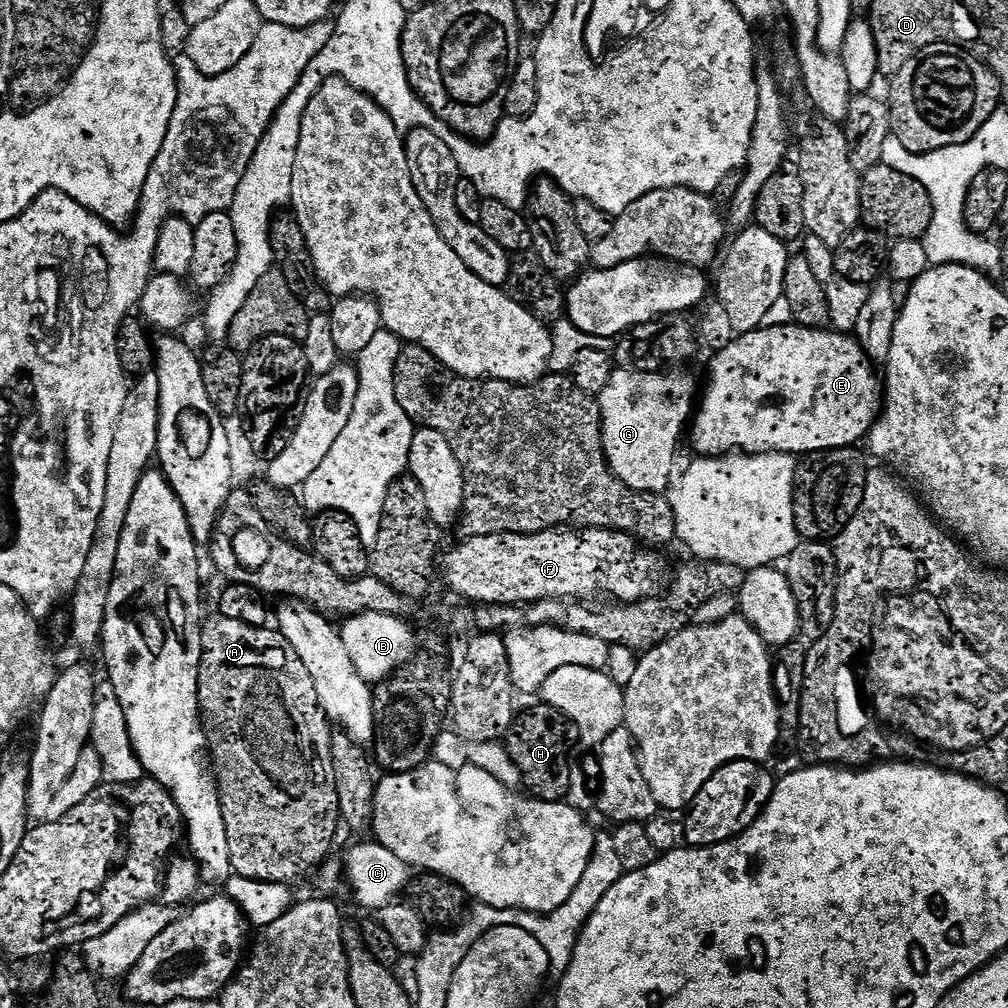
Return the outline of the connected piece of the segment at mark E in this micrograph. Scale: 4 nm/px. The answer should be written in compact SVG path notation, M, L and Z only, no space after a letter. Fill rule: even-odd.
M798 323L791 324L768 324L767 326L761 326L755 328L753 332L746 332L740 335L737 335L734 340L730 342L725 349L722 349L720 352L715 353L711 357L712 360L712 369L708 372L708 389L704 392L704 401L699 401L698 407L694 412L694 419L690 424L690 432L692 428L692 444L697 448L699 455L704 458L724 458L729 454L755 454L758 452L791 452L793 454L815 454L817 452L829 452L831 448L851 448L853 446L859 445L867 437L869 430L872 428L873 424L876 422L878 415L878 384L876 388L876 372L874 369L873 361L869 360L868 355L862 350L862 346L856 341L855 335L845 334L842 332L837 332L835 330L825 330L824 328L804 328Z

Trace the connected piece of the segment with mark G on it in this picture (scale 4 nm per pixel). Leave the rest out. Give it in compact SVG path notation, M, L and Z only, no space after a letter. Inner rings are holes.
M620 366L601 390L598 403L604 457L612 473L639 492L667 493L674 480L672 463L676 460L676 443L694 412L691 382L680 370L641 372Z

